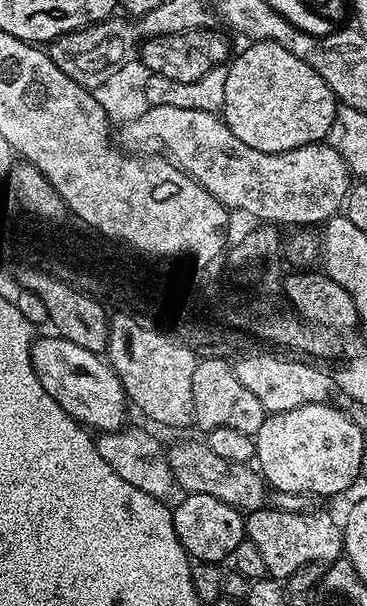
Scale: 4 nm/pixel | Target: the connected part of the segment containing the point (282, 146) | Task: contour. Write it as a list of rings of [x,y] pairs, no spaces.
[[[259,40],[246,47],[250,48],[244,49],[238,57],[235,55],[229,61],[227,82],[224,85],[224,102],[220,115],[232,134],[236,134],[240,142],[252,146],[252,150],[265,152],[287,152],[325,141],[330,135],[332,118],[340,107],[328,82],[324,82],[324,78],[320,78],[320,74],[316,74],[316,70],[312,70],[308,62],[300,62],[296,54],[288,54],[288,50],[284,50],[284,46],[276,42]]]

